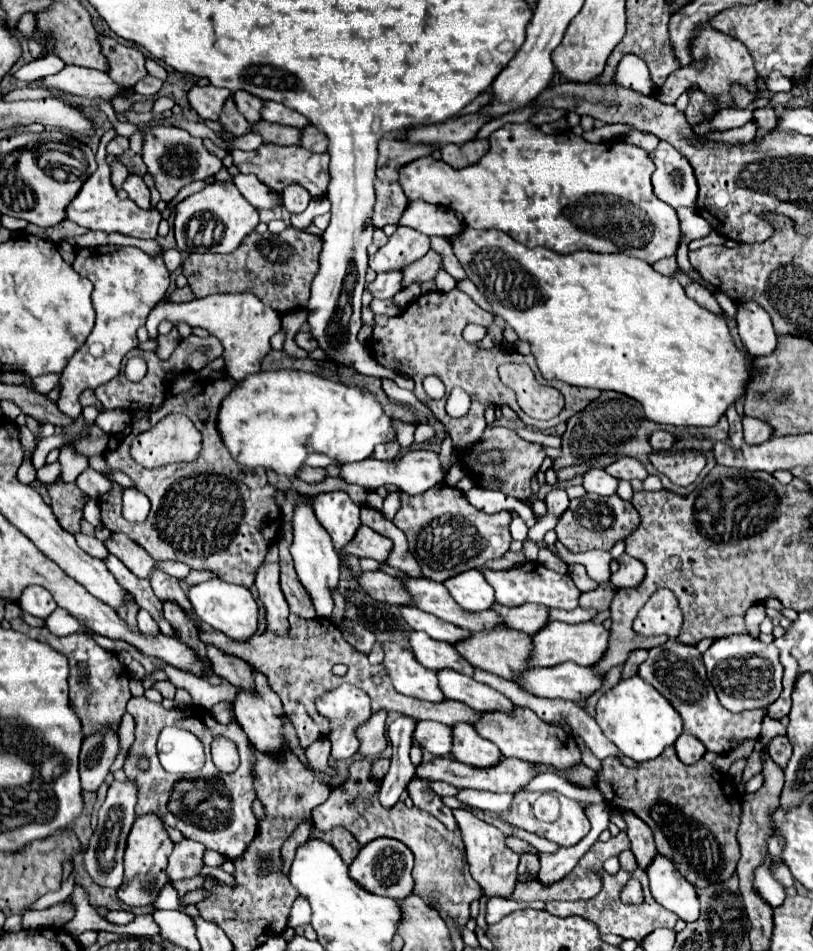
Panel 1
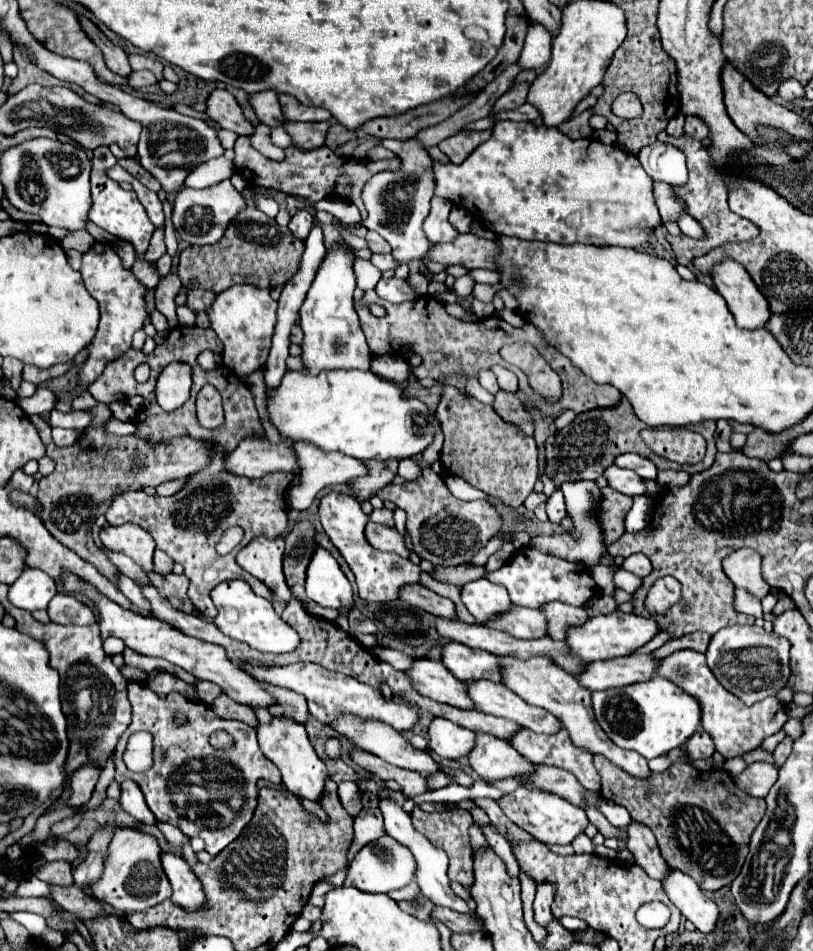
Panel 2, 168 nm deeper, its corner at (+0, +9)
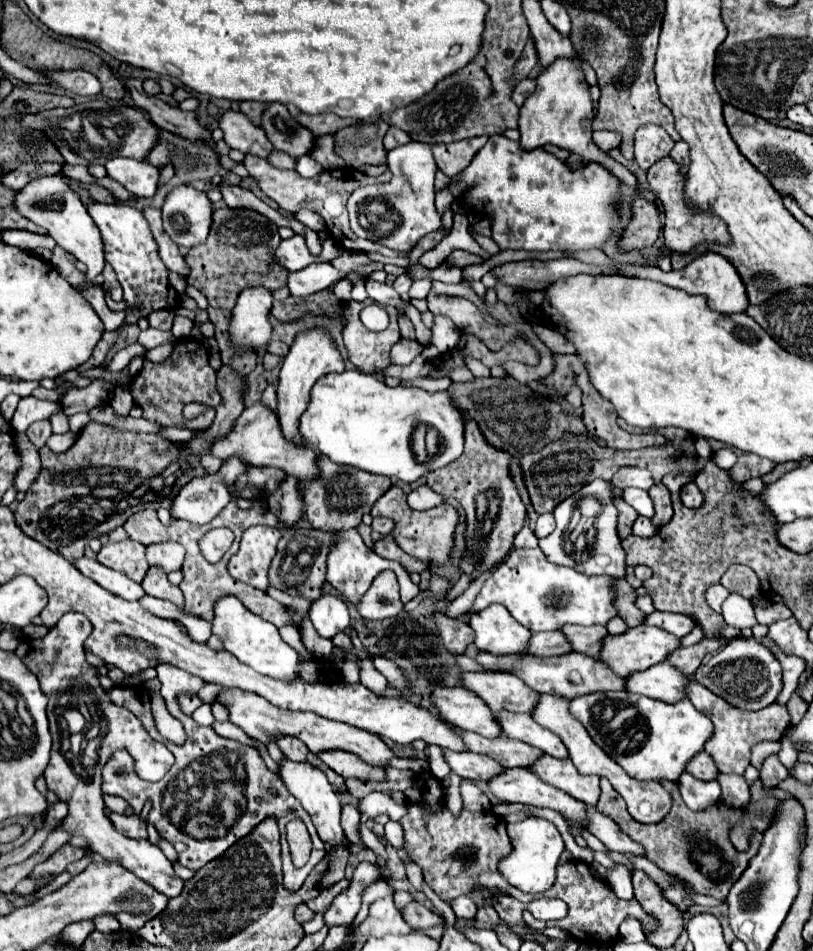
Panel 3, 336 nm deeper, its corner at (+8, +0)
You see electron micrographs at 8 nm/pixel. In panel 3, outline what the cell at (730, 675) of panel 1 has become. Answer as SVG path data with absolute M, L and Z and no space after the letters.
M733 638L725 642L719 652L707 656L705 662L697 668L695 680L741 710L767 708L777 700L783 688L781 666L777 658L755 638Z

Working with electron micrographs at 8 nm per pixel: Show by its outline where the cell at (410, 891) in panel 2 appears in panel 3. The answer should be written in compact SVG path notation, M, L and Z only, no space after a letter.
M379 880L379 882L373 882L371 886L367 886L367 890L363 890L363 894L365 894L365 896L363 896L363 902L361 902L361 910L359 910L357 918L355 918L357 924L363 922L363 918L365 918L367 912L369 912L369 906L371 906L377 898L391 896L391 894L393 894L393 888L389 886L387 880Z

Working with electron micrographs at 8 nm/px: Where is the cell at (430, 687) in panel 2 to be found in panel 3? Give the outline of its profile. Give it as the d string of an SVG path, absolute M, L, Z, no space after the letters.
M435 688L433 704L439 708L439 716L447 722L477 732L485 738L499 738L503 730L489 710L489 706L475 694L465 688Z

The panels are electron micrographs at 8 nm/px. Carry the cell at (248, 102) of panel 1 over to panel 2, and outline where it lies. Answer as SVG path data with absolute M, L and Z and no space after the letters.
M275 91L251 93L249 95L249 103L251 103L255 115L259 117L259 121L263 125L267 125L267 127L279 127L281 125L283 115L281 115L281 107L279 107Z

